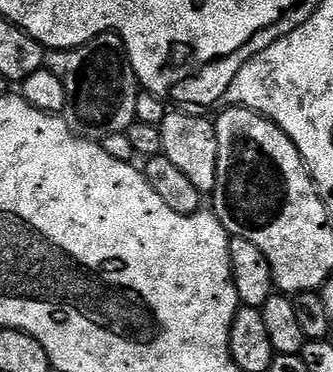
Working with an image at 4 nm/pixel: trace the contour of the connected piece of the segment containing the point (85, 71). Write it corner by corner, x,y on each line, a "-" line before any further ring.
114,32
98,34
93,40
74,46
72,50
48,49
47,53
51,56
53,76
57,76
61,84
65,84
67,125
79,137
102,140
114,134
125,134
127,129
137,121
141,87
138,78
135,77
135,70
131,66
131,58
127,55
127,45
118,34

